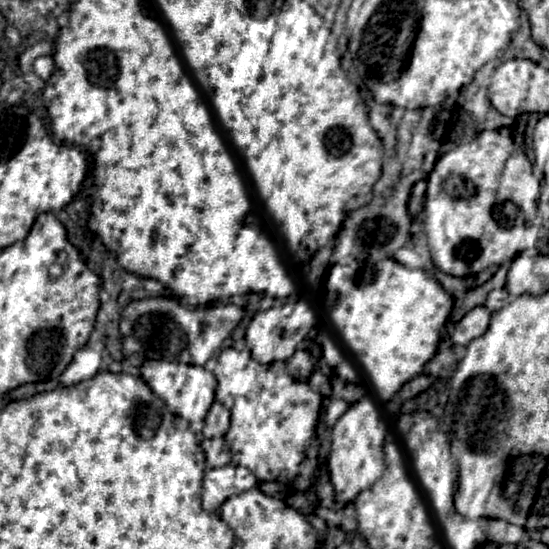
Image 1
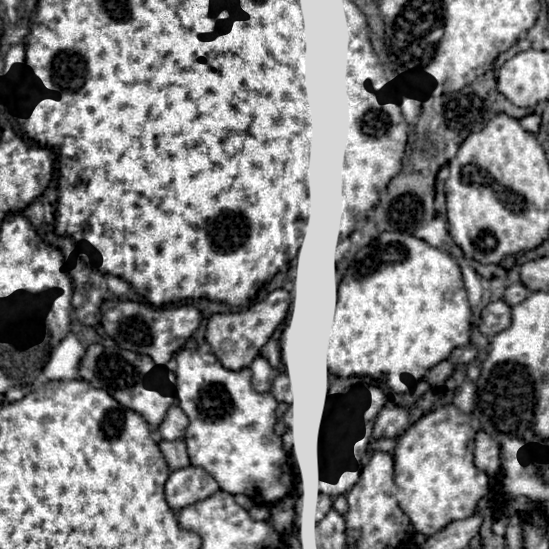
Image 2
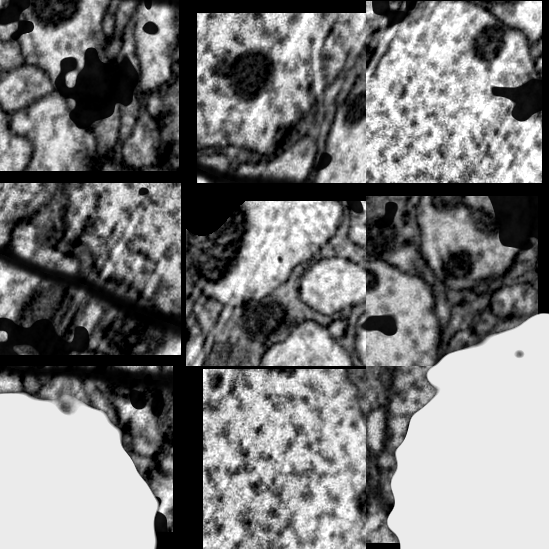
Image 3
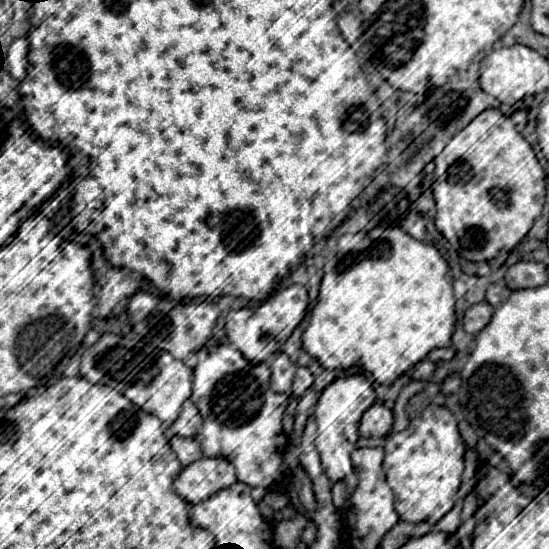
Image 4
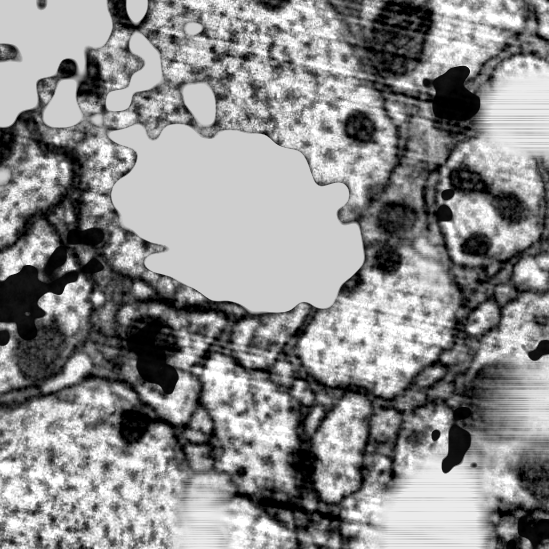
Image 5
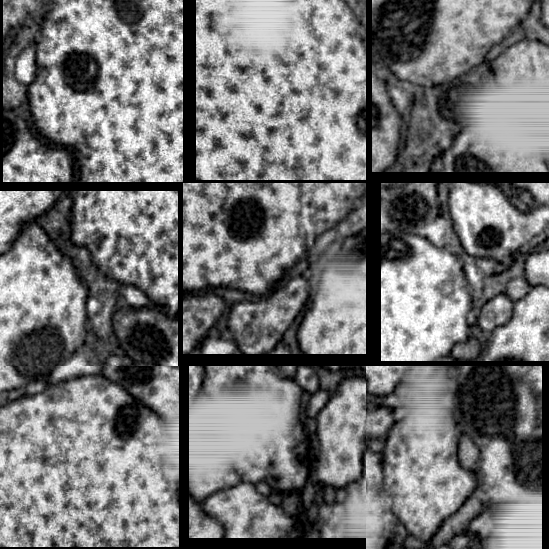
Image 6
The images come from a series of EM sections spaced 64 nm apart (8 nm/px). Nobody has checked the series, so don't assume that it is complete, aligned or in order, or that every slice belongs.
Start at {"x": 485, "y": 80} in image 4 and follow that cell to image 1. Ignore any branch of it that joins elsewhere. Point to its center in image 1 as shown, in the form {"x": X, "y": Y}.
{"x": 519, "y": 87}

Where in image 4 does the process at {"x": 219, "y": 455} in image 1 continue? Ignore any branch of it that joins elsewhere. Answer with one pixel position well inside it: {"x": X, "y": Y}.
{"x": 189, "y": 451}

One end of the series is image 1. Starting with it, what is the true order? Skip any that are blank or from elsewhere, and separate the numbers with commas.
1, 5, 6, 2, 3, 4

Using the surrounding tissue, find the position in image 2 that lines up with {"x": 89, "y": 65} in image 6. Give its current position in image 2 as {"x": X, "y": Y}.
{"x": 80, "y": 66}

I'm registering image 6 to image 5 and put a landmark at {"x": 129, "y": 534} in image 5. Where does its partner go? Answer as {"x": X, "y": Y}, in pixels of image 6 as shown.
{"x": 124, "y": 531}

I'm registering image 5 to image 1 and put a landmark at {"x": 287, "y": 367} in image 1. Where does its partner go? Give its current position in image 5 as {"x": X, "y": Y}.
{"x": 270, "y": 376}

